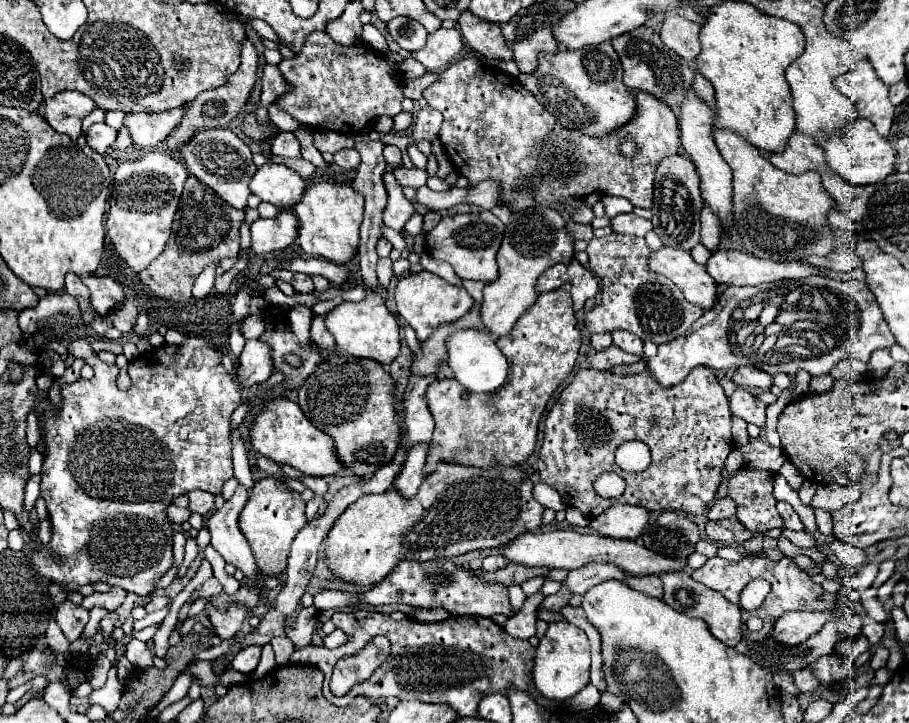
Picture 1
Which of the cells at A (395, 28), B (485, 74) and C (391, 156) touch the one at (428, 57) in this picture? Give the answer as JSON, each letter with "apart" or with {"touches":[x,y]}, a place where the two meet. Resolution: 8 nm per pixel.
{"A":{"touches":[423,46]},"B":{"touches":[449,64]},"C":"apart"}

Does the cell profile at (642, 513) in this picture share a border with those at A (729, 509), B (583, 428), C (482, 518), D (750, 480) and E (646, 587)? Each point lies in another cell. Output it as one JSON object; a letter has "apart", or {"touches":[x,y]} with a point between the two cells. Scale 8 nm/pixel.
{"A":"apart","B":{"touches":[621,503]},"C":"apart","D":"apart","E":"apart"}

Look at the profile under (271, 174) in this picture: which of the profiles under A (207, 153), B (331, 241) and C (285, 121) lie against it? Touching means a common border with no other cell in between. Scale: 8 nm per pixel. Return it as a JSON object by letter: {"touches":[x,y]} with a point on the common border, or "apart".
{"A":{"touches":[251,179]},"B":{"touches":[303,196]},"C":"apart"}

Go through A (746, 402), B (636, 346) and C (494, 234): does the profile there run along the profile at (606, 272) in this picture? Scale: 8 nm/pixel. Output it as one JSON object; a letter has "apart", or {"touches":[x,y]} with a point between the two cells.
{"A":"apart","B":{"touches":[630,331]},"C":"apart"}

